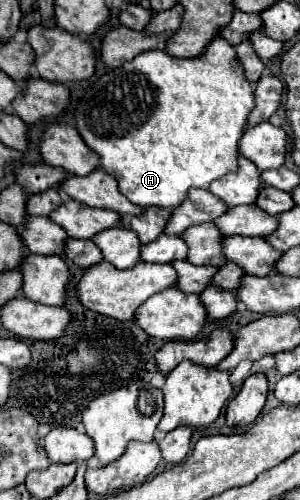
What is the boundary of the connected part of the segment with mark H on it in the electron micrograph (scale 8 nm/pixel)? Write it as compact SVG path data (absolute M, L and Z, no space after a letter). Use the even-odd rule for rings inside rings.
M216 37L206 53L196 59L176 59L164 49L154 49L140 53L120 69L110 69L94 81L90 93L78 103L76 129L86 145L100 155L100 169L118 181L120 191L132 203L176 209L192 187L208 189L212 181L238 169L238 141L252 109L254 89L244 75L236 49L226 39Z

